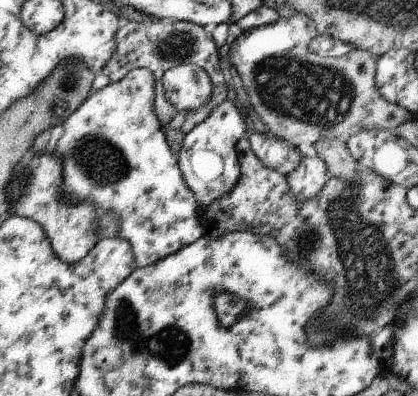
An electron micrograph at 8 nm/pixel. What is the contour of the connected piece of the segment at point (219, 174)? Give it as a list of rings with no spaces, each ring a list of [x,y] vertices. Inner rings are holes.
[[[225,99],[211,115],[192,128],[185,136],[177,154],[180,169],[187,186],[196,195],[197,202],[205,212],[212,202],[229,194],[238,183],[240,159],[236,146],[245,134],[245,122],[232,100]]]

